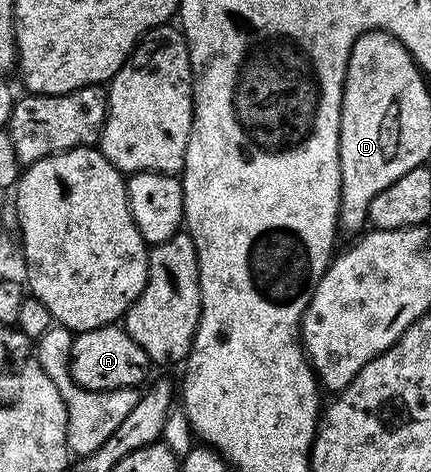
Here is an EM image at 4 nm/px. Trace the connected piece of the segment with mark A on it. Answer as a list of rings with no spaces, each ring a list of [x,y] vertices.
[[[118,324],[74,334],[71,343],[71,374],[81,387],[98,390],[133,389],[148,380],[147,368],[149,362],[145,351],[141,351],[141,347],[137,347],[137,343],[133,343],[127,334],[126,328]]]

